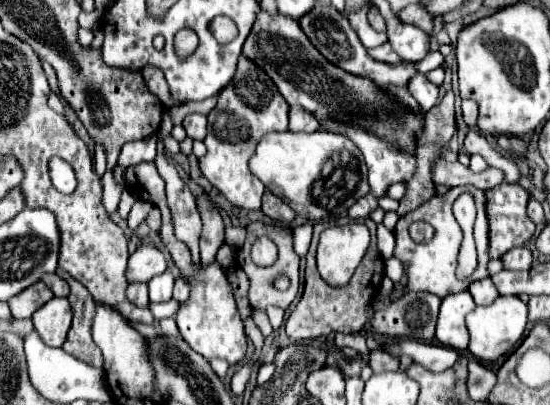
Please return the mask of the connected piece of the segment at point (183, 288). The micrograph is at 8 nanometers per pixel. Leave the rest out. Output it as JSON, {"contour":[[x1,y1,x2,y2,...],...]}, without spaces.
{"contour":[[179,276,179,278,175,280,175,290,173,290,173,298,175,298,175,300,185,302,185,300,189,298,189,290,191,290,191,286,189,286,187,282,189,282,189,280,183,278,183,276]]}

